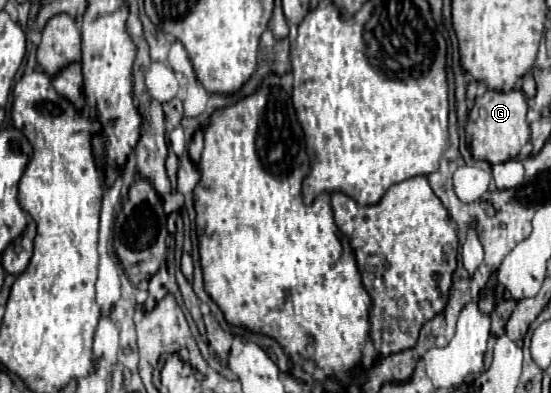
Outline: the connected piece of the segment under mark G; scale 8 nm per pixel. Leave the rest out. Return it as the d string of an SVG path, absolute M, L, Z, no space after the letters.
M487 90L483 98L477 98L475 106L469 112L469 120L465 126L467 142L471 138L469 150L473 158L485 160L489 164L501 164L501 162L517 158L521 148L527 144L531 136L525 114L527 114L527 98L521 90L511 90L511 92Z

